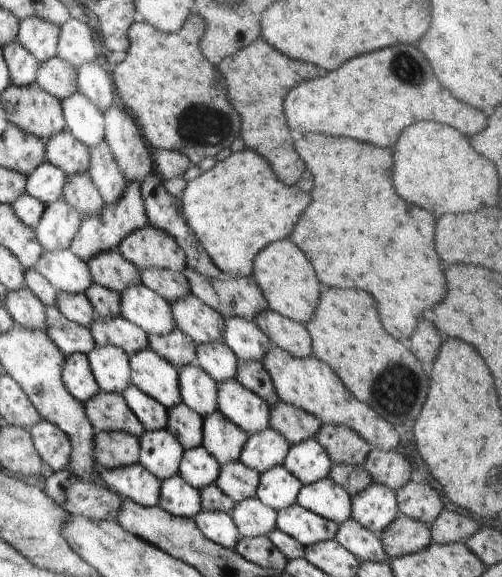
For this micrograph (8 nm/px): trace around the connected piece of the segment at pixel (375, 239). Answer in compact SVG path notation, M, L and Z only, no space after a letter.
M305 134L294 144L315 178L315 188L311 192L313 200L309 208L295 224L293 242L305 252L320 282L330 287L357 288L371 294L379 304L379 320L383 328L395 340L408 343L423 312L431 310L445 298L445 276L433 244L435 218L395 194L391 184L393 160L389 148L377 148L373 144L369 148L365 142L323 134Z

